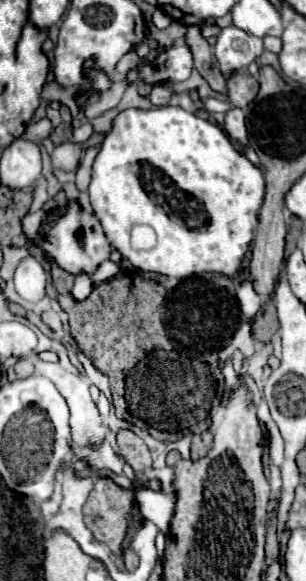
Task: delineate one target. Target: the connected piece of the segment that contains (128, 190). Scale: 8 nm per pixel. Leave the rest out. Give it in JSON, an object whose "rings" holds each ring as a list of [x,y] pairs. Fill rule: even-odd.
{"rings":[[[177,106],[153,110],[131,108],[121,112],[113,122],[113,130],[101,142],[89,186],[91,206],[109,242],[125,258],[129,258],[137,270],[165,274],[170,287],[176,287],[182,279],[202,275],[203,272],[235,276],[243,254],[253,240],[263,194],[263,172],[255,168],[247,156],[235,150],[227,134],[217,124],[211,124]],[[189,220],[197,220],[197,226],[191,228]]]}

